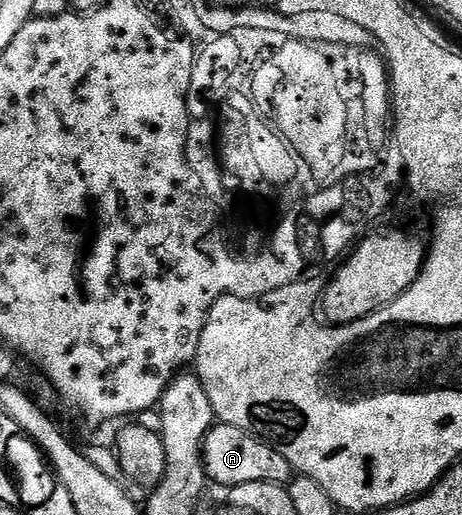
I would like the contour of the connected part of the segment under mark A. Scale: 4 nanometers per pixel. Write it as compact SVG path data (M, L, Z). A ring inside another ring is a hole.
M219 422L212 426L203 441L203 467L207 469L207 477L222 488L230 488L237 484L249 484L252 480L265 480L269 484L287 484L293 477L289 460L281 456L281 452L269 442L264 442L255 434L237 428L233 424Z

